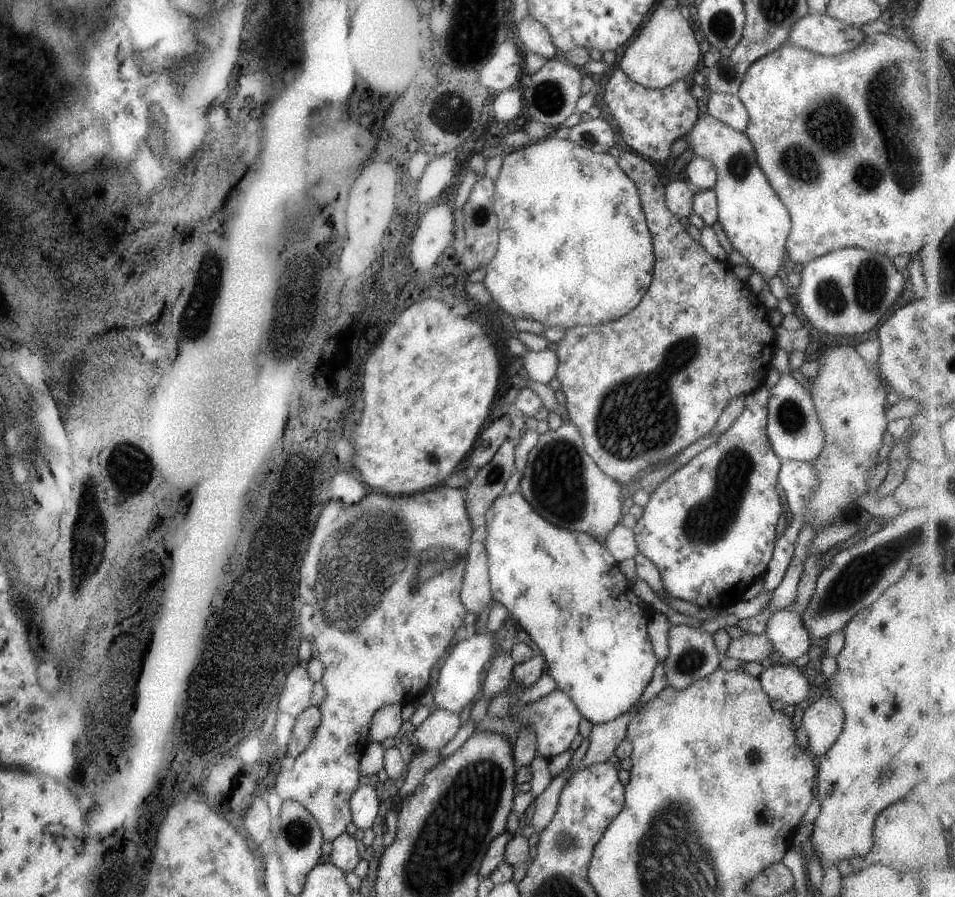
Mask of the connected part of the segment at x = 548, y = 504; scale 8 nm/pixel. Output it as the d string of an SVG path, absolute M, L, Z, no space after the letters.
M569 421L556 430L546 430L537 437L537 442L527 453L527 459L522 470L523 475L519 483L521 496L531 505L531 508L548 523L578 533L585 533L594 539L604 540L608 532L620 522L624 513L625 502L620 498L620 484L609 478L593 462L593 459L584 451L581 435L577 427Z

